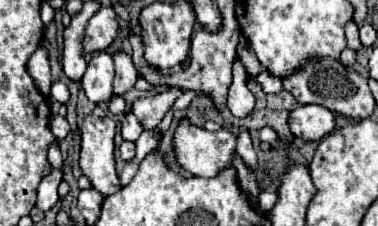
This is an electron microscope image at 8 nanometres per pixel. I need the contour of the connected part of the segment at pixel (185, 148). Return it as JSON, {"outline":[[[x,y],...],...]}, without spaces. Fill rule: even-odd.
{"outline":[[[181,120],[177,132],[175,132],[175,154],[177,154],[177,162],[189,170],[195,176],[201,178],[215,178],[221,170],[227,168],[235,168],[233,166],[233,158],[237,156],[237,134],[231,132],[229,128],[219,128],[217,132],[209,132],[205,128],[197,128],[193,124],[189,124],[189,120]]]}

